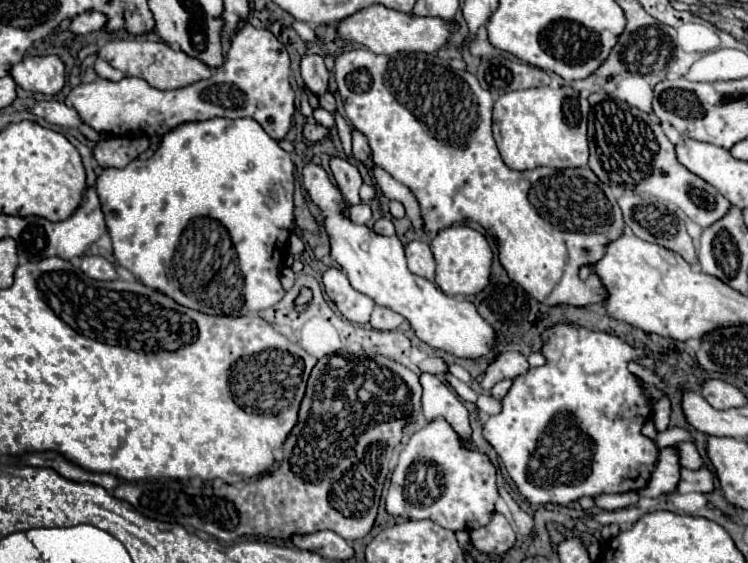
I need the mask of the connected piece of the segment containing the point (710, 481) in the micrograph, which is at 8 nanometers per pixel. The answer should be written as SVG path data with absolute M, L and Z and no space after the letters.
M680 468L680 484L678 484L680 494L686 494L686 492L708 494L712 488L714 488L714 476L708 468L700 468L700 470Z

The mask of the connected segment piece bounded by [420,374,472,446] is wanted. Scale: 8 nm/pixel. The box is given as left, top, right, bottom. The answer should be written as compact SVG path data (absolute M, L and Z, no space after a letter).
M420 374L422 384L422 408L426 420L432 420L436 416L442 416L450 422L450 426L462 436L466 446L472 446L470 442L470 422L468 422L468 410L458 400L454 390L446 386L446 382L434 374Z

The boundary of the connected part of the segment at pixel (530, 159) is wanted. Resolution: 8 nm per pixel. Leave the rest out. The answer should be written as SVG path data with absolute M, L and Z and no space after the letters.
M528 88L518 92L508 92L506 96L500 96L494 104L494 138L498 144L498 150L502 154L502 160L512 170L532 170L538 166L550 166L550 168L584 168L588 166L588 112L590 104L588 100L582 100L580 94L570 88Z

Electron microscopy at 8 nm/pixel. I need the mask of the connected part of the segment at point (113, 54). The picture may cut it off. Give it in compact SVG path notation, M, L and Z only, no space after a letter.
M112 40L112 42L108 42L108 46L98 52L94 72L100 78L110 80L110 82L118 82L128 74L130 76L140 76L150 86L154 86L158 90L184 88L184 86L190 86L190 84L194 84L198 80L204 80L212 74L212 70L206 68L206 64L186 56L182 50L172 50L164 42L150 42L150 40Z

